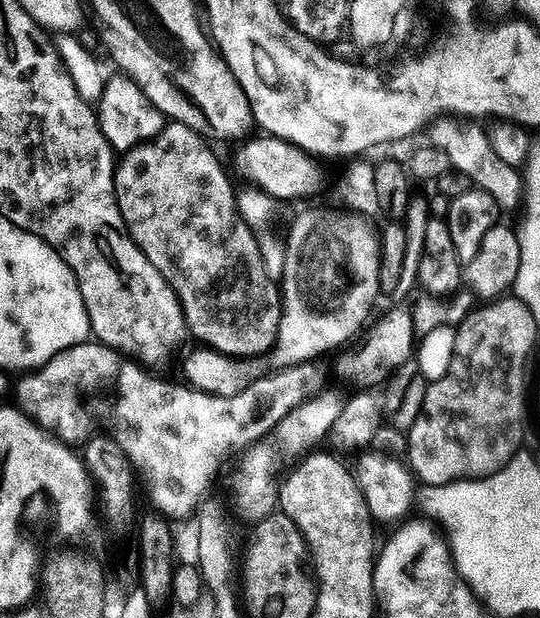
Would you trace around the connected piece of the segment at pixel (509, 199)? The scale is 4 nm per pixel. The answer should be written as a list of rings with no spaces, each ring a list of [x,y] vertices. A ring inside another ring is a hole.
[[[451,117],[440,118],[430,126],[429,137],[430,144],[445,151],[450,161],[450,168],[457,170],[459,173],[469,175],[472,186],[476,189],[484,189],[489,195],[493,195],[493,199],[498,203],[500,210],[520,208],[521,202],[524,200],[524,178],[521,176],[519,169],[509,167],[509,163],[501,163],[501,159],[497,155],[497,151],[493,151],[491,139],[488,130],[482,129],[482,124],[472,123],[467,119],[454,119]]]

